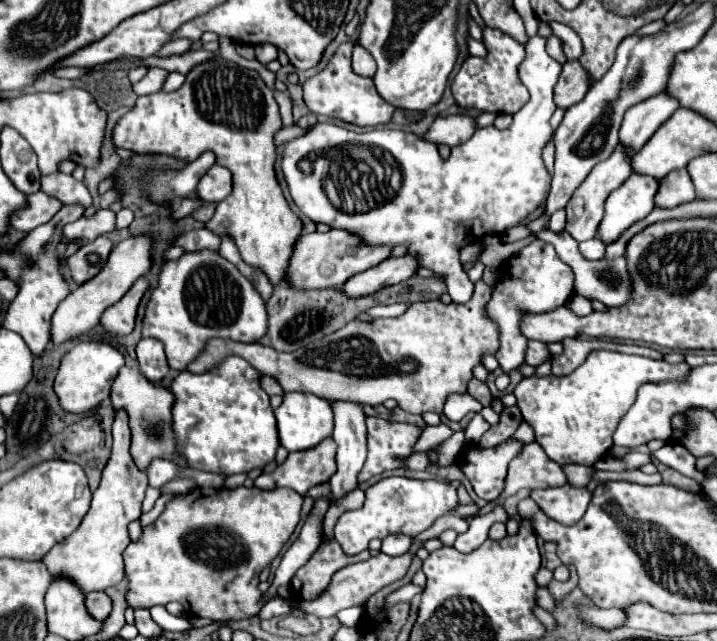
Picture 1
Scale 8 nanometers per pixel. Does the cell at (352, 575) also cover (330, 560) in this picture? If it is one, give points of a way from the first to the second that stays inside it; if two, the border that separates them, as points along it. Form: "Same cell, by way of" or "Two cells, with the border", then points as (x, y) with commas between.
Two cells, with the border (295, 601), (309, 601), (318, 598), (329, 586), (333, 575), (337, 571), (345, 569), (351, 564), (367, 561), (373, 554)

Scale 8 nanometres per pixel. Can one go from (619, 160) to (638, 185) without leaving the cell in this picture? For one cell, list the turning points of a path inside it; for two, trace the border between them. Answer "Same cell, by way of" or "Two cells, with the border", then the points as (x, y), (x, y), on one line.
Two cells, with the border (598, 235), (599, 226), (605, 215), (605, 202), (607, 198), (621, 184), (624, 184), (625, 180), (634, 171)

